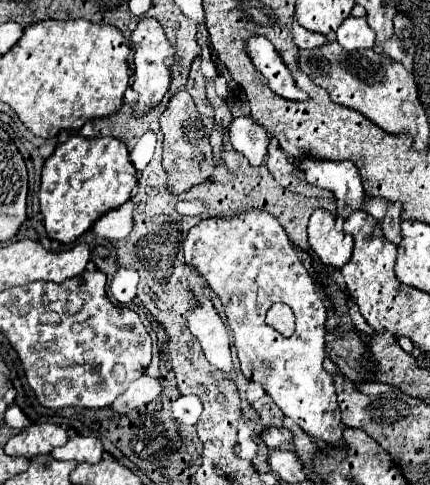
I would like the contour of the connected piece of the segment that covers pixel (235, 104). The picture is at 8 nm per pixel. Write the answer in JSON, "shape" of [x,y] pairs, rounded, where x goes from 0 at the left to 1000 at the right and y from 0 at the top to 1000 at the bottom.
{"shape":[[[505,134],[509,138],[509,151],[528,163],[528,175],[533,175],[533,196],[528,196],[528,216],[537,225],[537,237],[542,241],[574,241],[579,237],[579,212],[570,204],[570,188],[537,163],[533,146],[523,134]]]}

